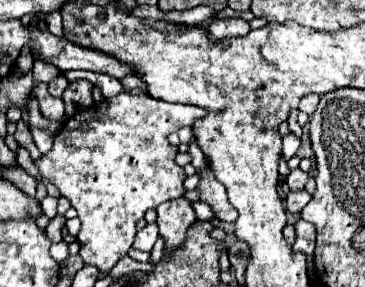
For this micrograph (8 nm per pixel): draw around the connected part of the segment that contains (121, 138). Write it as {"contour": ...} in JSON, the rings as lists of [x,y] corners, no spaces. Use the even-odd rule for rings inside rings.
{"contour":[[[128,89],[116,97],[102,97],[100,103],[74,113],[62,123],[52,151],[34,165],[40,177],[56,185],[60,195],[78,211],[82,221],[78,241],[84,263],[110,271],[132,247],[136,221],[168,197],[184,197],[186,173],[174,161],[178,147],[168,143],[168,135],[204,115],[202,107],[158,101],[142,89]]]}

